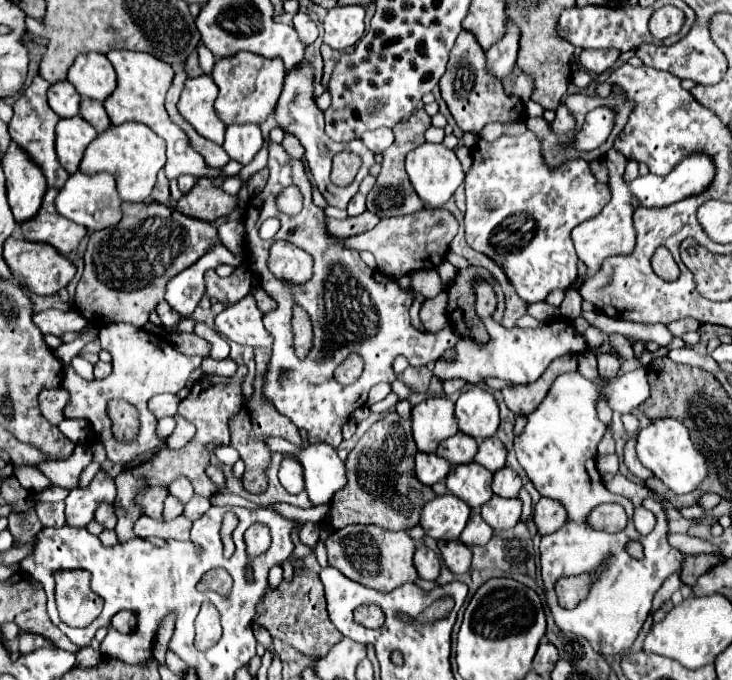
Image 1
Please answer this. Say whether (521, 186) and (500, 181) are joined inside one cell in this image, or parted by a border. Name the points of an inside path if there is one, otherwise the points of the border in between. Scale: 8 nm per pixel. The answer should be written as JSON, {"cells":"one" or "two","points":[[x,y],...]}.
{"cells":"one","points":[[511,195]]}

